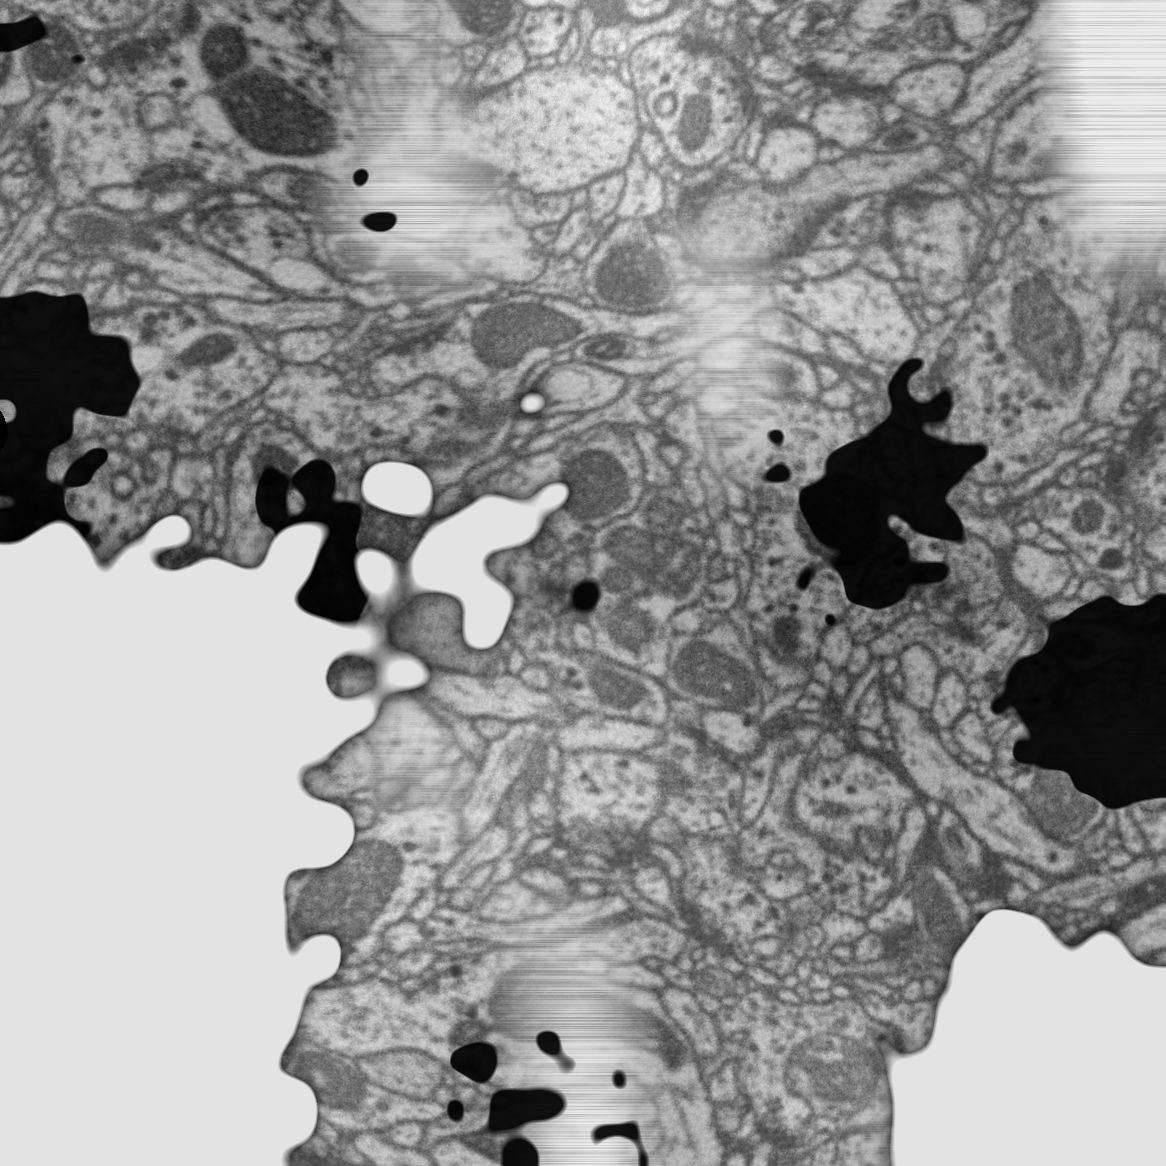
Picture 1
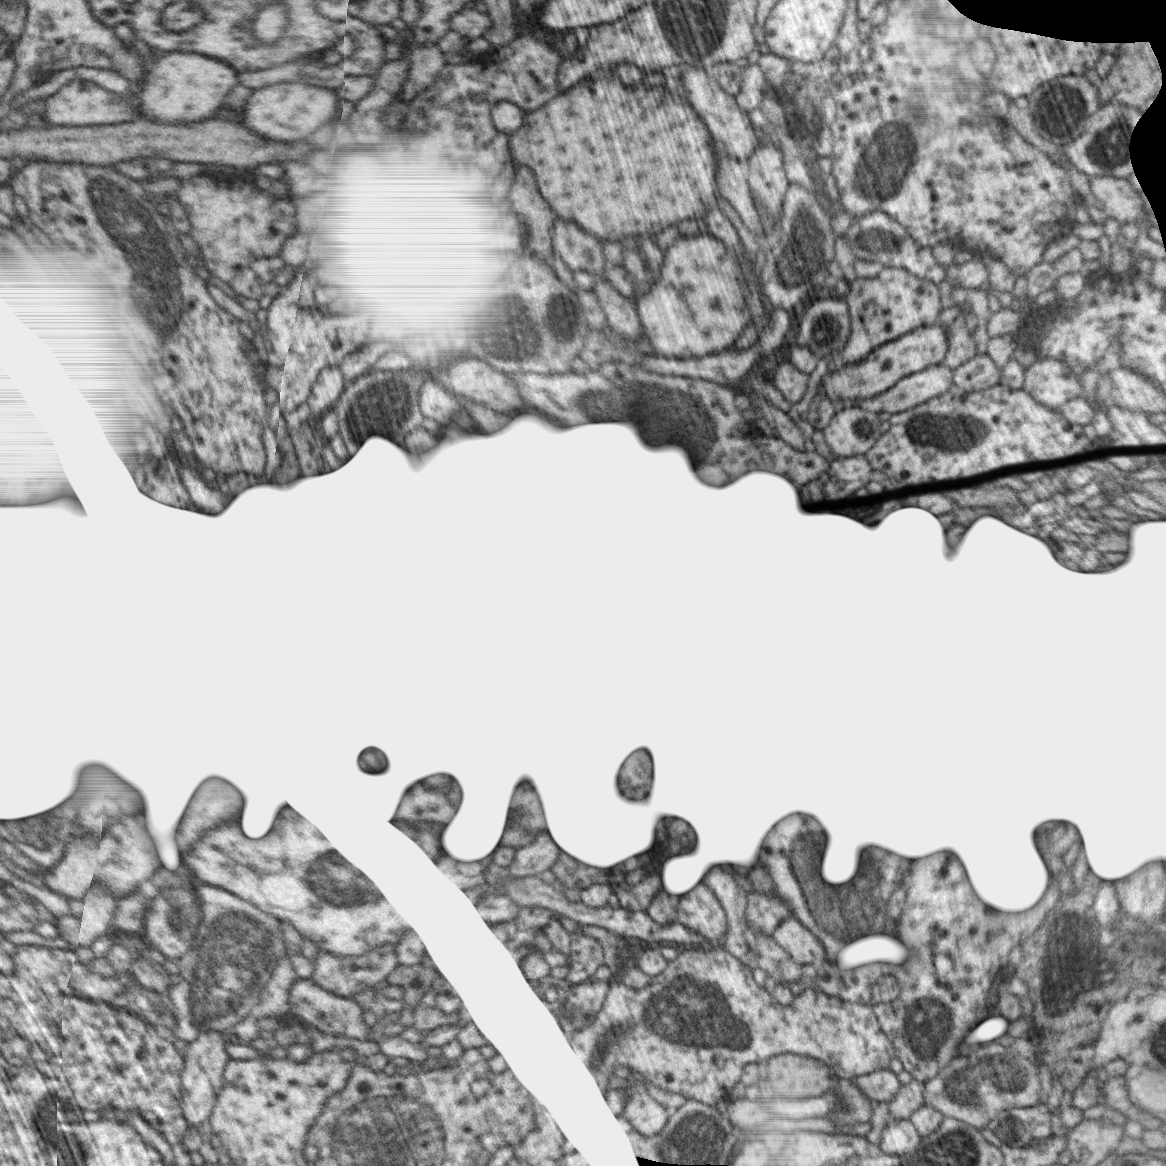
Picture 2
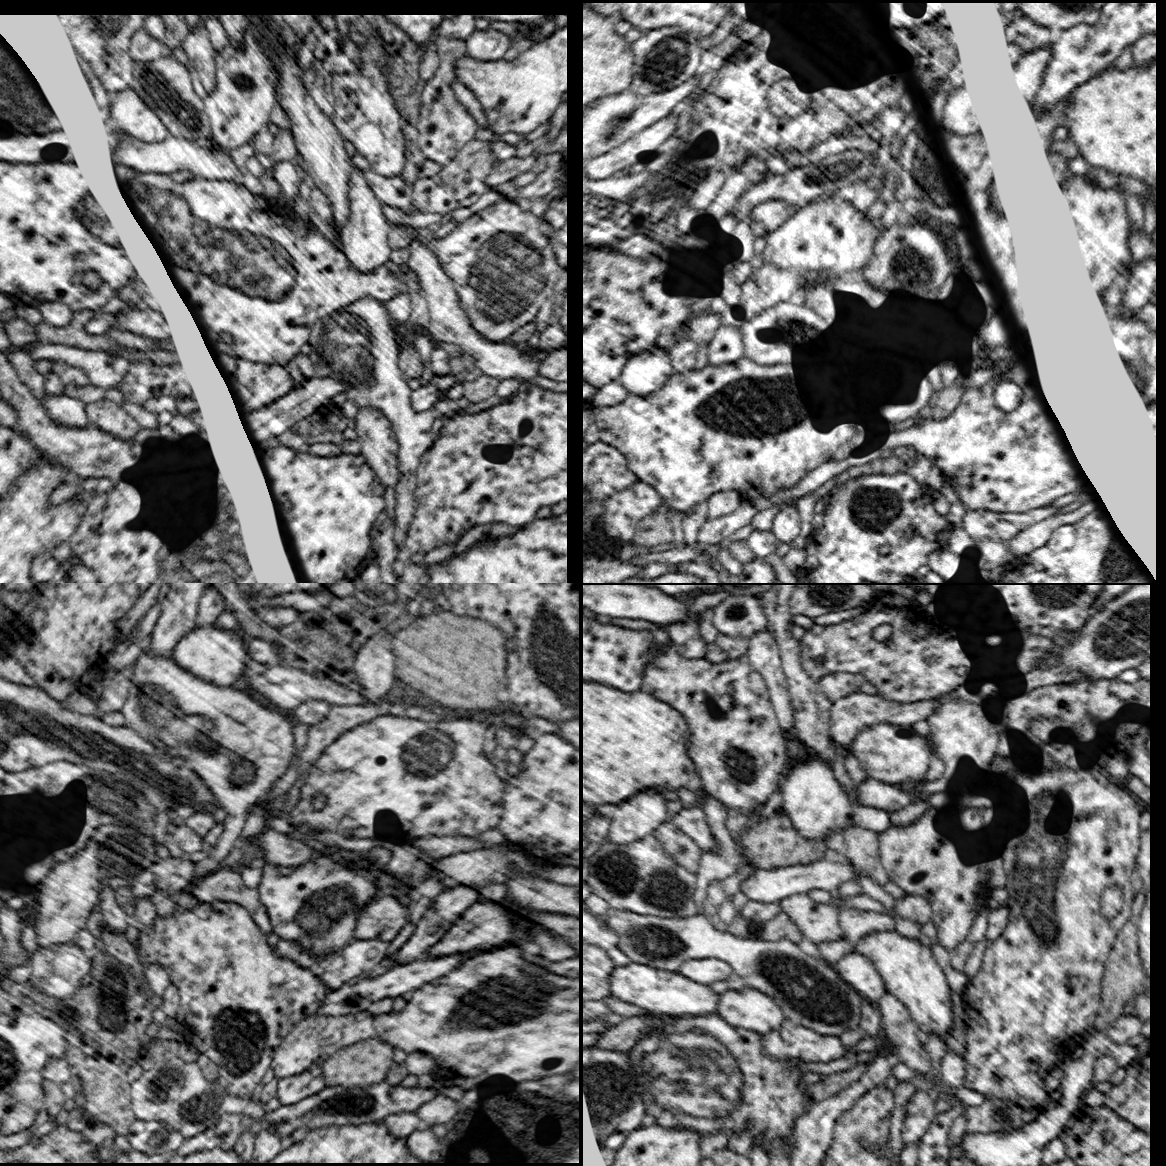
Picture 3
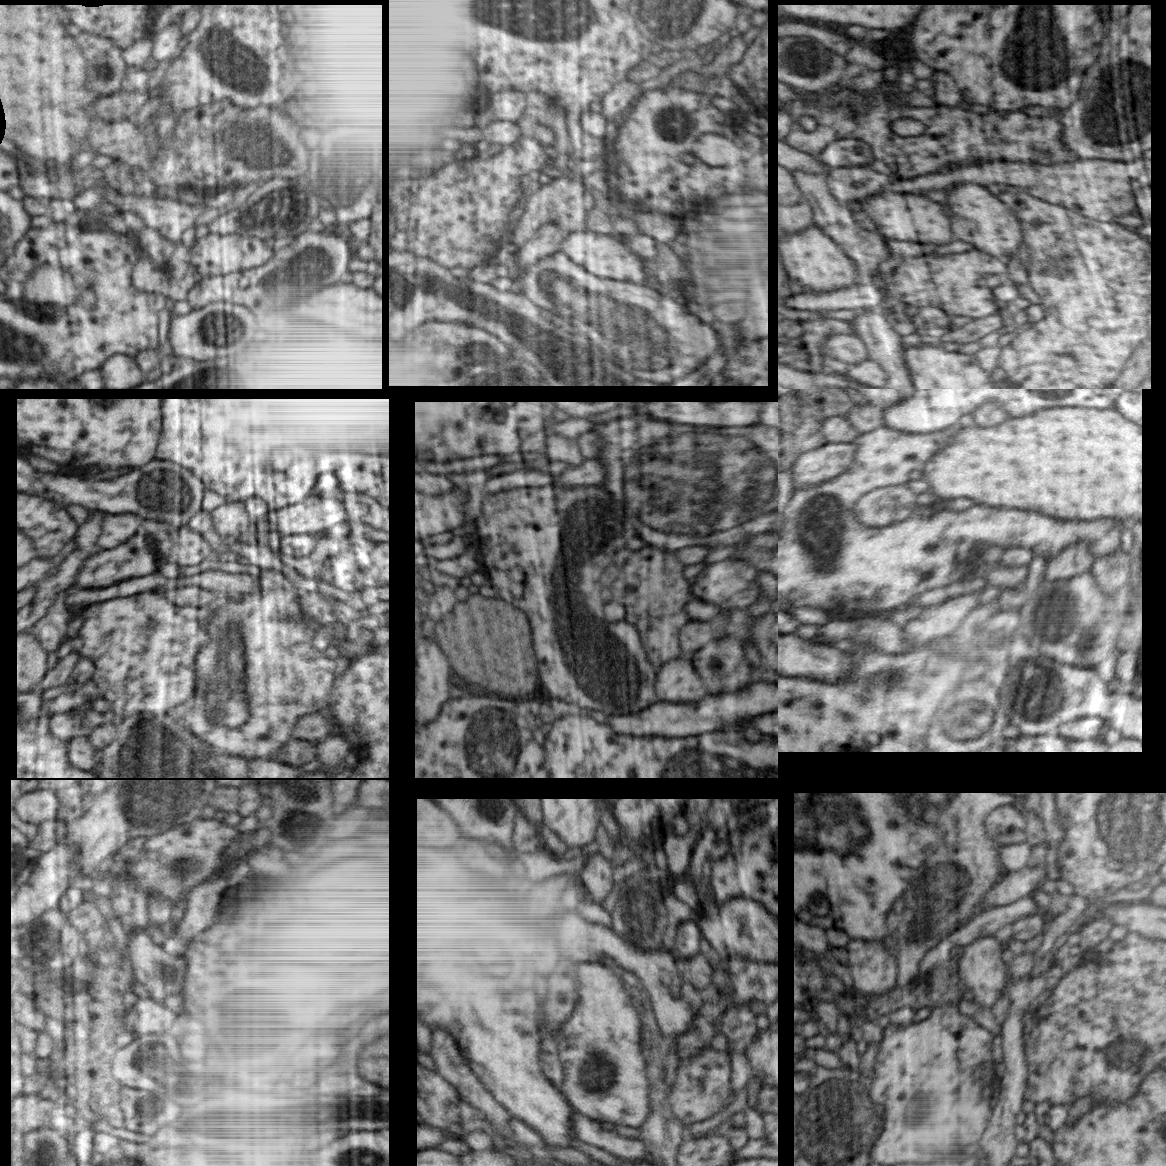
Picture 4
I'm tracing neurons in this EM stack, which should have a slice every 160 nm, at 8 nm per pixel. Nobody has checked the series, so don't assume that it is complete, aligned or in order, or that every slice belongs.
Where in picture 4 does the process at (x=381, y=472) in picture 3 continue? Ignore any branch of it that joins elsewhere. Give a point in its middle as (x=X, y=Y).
(x=982, y=965)

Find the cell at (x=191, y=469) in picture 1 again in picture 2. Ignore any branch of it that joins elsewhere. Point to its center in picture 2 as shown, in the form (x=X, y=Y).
(x=931, y=504)

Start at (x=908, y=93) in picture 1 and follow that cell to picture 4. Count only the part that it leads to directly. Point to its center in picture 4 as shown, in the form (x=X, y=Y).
(x=987, y=225)

